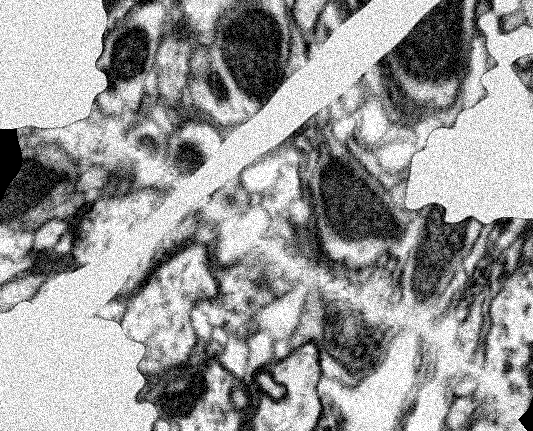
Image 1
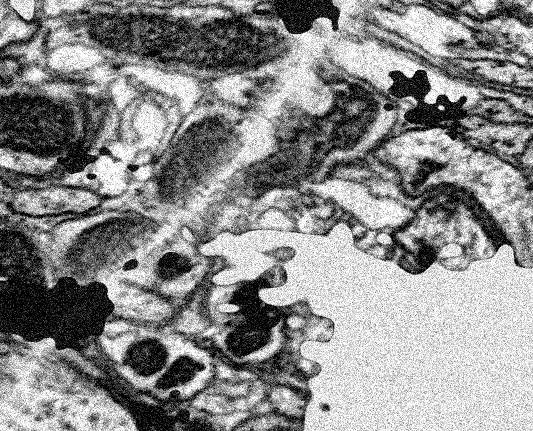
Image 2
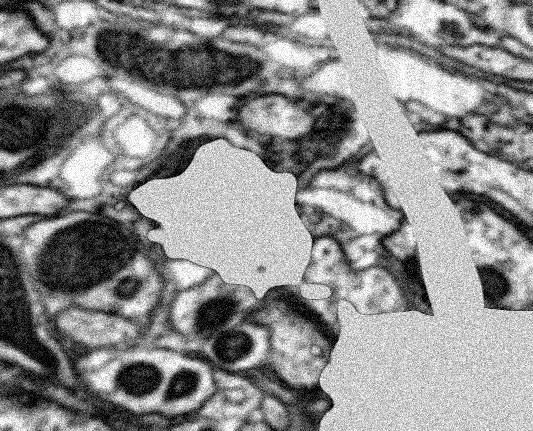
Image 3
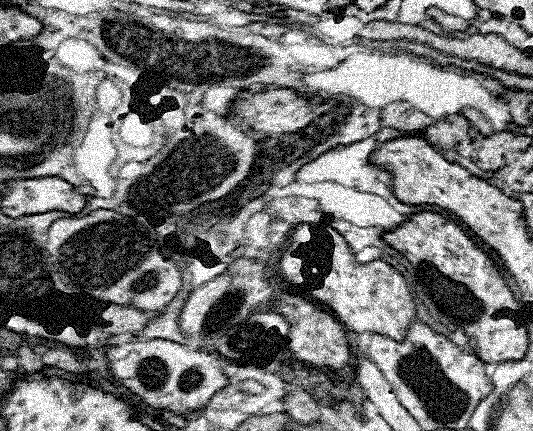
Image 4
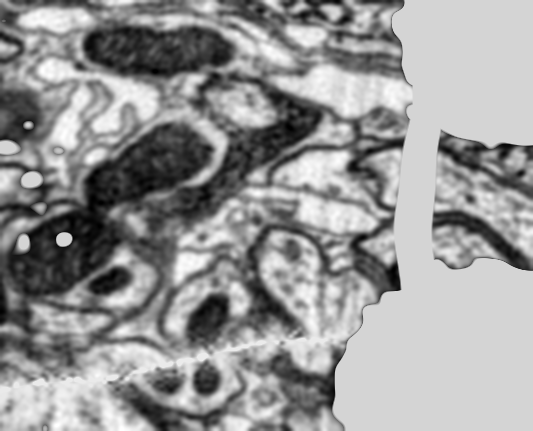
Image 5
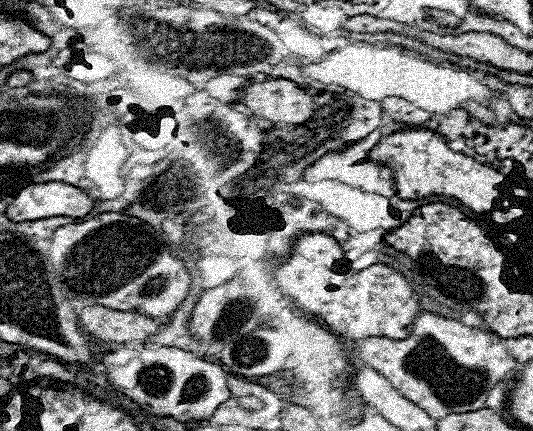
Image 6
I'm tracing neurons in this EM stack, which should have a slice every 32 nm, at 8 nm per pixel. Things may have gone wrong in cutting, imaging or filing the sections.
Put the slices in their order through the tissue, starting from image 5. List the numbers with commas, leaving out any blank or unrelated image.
5, 4, 6, 3, 2, 1

